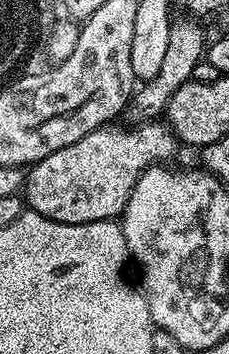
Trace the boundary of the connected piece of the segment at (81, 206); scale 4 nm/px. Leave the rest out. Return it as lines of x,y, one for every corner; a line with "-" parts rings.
135,122
131,128
104,126
77,138
73,146
30,165
25,176
25,204
53,222
84,224
122,217
133,186
147,168
166,165
175,156
175,133
163,122

